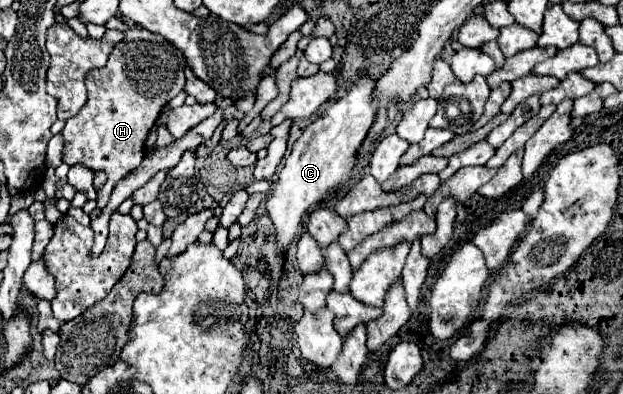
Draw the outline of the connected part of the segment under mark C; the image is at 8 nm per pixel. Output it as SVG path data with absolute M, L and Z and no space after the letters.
M358 75L352 81L350 91L328 105L326 111L316 121L312 121L294 143L292 153L286 157L278 181L274 183L266 203L270 219L278 233L280 255L284 255L288 245L292 243L300 227L300 219L308 211L308 207L322 201L334 187L350 181L356 163L356 151L376 117L376 107L372 105L376 99L374 91L376 81L370 75Z

